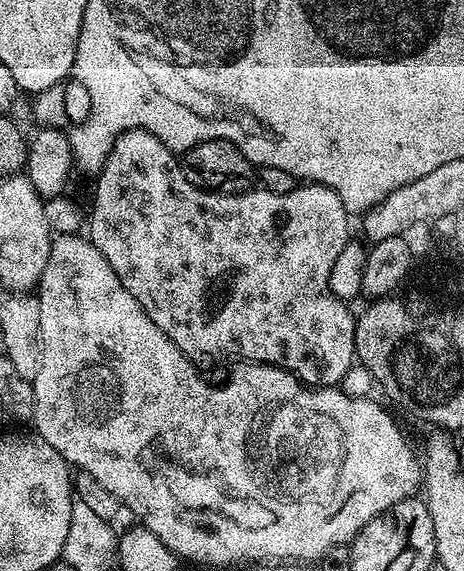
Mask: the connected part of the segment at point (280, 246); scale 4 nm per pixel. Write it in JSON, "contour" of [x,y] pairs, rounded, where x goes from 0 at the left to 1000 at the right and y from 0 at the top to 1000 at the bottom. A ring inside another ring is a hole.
{"contour":[[[284,224],[282,229],[265,229],[254,238],[254,245],[241,254],[237,273],[228,277],[228,285],[218,299],[209,301],[207,313],[211,322],[203,327],[203,357],[190,366],[190,398],[194,391],[194,406],[190,417],[196,426],[207,429],[207,436],[216,436],[216,443],[224,443],[224,450],[233,457],[233,464],[241,464],[241,471],[250,478],[250,485],[259,485],[259,499],[267,499],[267,506],[276,506],[276,513],[284,513],[284,520],[293,520],[293,527],[302,527],[302,541],[310,541],[310,548],[319,548],[319,555],[328,555],[328,562],[336,562],[336,569],[345,569],[345,576],[353,576],[353,583],[377,601],[377,604],[407,625],[409,634],[429,646],[453,643],[459,636],[496,636],[506,632],[537,632],[541,636],[578,636],[593,643],[614,643],[640,660],[640,664],[659,673],[662,678],[728,678],[735,664],[754,650],[754,641],[765,641],[767,623],[763,620],[763,567],[767,564],[765,546],[754,546],[744,529],[724,520],[724,513],[716,513],[711,504],[711,480],[716,478],[716,464],[724,464],[724,450],[733,450],[733,436],[741,436],[741,429],[756,424],[754,412],[754,384],[744,359],[733,352],[733,345],[711,327],[700,327],[694,320],[659,320],[657,324],[636,326],[631,335],[621,338],[586,338],[571,331],[550,331],[530,335],[524,342],[476,342],[472,335],[444,335],[438,327],[414,324],[405,317],[405,310],[397,310],[392,289],[386,273],[377,266],[366,264],[353,252],[338,243],[328,233],[319,233],[310,226]]]}

